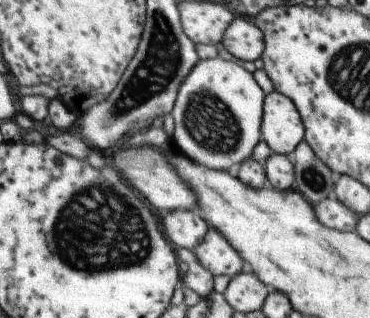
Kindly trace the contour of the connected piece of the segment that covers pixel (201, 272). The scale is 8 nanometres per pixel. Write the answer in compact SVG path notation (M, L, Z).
M174 248L178 260L182 260L186 264L186 272L182 274L180 282L196 292L199 298L208 296L212 290L212 275L207 270L204 270L190 249Z

